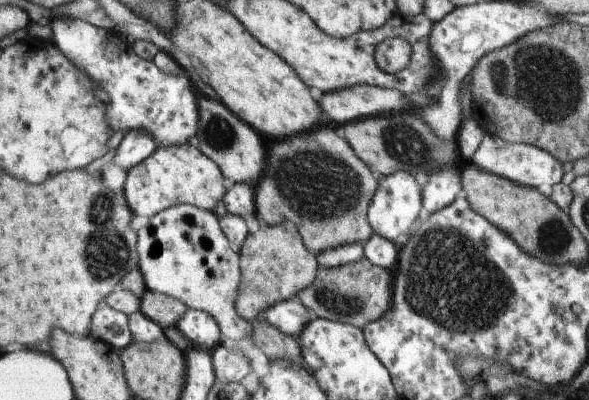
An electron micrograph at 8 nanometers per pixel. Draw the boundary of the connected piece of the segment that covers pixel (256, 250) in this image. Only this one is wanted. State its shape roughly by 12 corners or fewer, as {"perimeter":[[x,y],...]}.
{"perimeter":[[291,221],[249,234],[237,315],[257,321],[313,285],[316,256]]}

